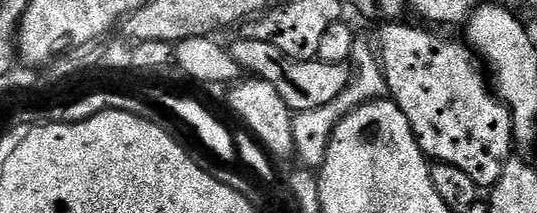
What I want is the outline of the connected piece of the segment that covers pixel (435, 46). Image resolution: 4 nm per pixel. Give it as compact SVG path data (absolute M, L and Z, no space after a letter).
M393 20L382 25L385 27L381 30L379 61L389 84L392 101L396 102L410 121L425 157L434 163L446 162L467 172L467 176L471 176L479 188L492 188L501 179L503 168L515 154L513 111L491 89L486 71L464 41L452 42L449 38L440 38L424 30L429 29L424 25L404 26L403 23L401 20Z

